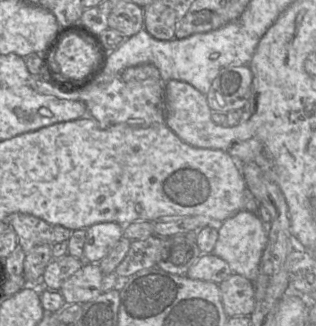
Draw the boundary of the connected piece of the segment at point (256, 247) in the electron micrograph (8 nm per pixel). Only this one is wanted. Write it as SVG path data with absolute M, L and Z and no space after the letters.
M241 209L218 225L218 239L213 254L225 260L234 274L255 282L260 260L267 244L267 226L257 213Z

